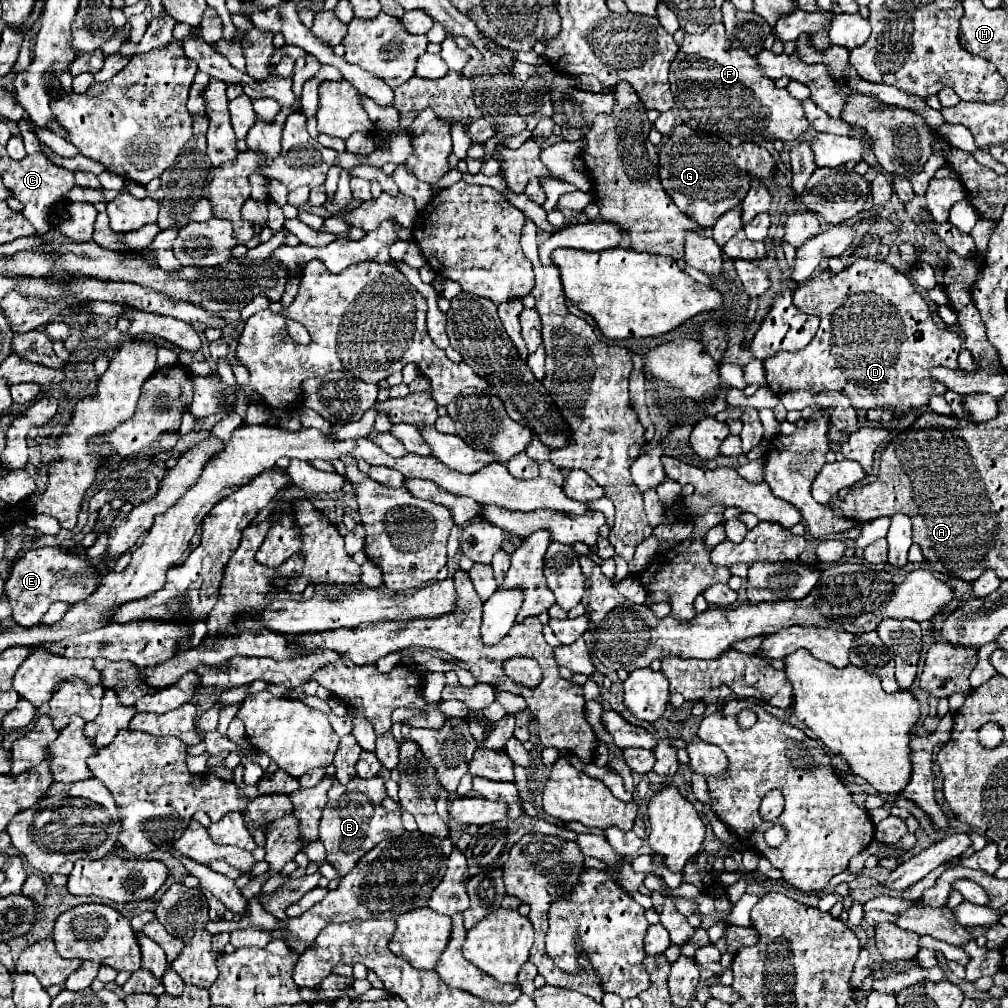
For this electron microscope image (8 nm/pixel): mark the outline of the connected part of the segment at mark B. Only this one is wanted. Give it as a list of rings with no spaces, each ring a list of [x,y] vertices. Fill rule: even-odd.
[[[353,777],[347,785],[335,783],[329,789],[329,801],[323,809],[323,817],[319,821],[319,839],[327,849],[327,861],[335,867],[335,871],[343,877],[347,875],[359,857],[363,857],[369,849],[389,837],[401,835],[403,823],[399,811],[387,811],[381,801],[385,799],[385,785],[381,777],[359,779]]]

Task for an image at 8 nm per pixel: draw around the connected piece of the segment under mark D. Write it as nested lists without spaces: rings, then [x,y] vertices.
[[[857,259],[841,275],[831,275],[825,269],[795,289],[793,305],[803,313],[817,315],[821,323],[813,341],[799,353],[777,353],[763,361],[767,385],[775,395],[801,389],[811,393],[843,391],[859,411],[891,409],[901,413],[909,407],[925,407],[931,395],[947,391],[929,377],[929,369],[935,365],[957,369],[961,339],[933,323],[929,305],[895,267]]]

